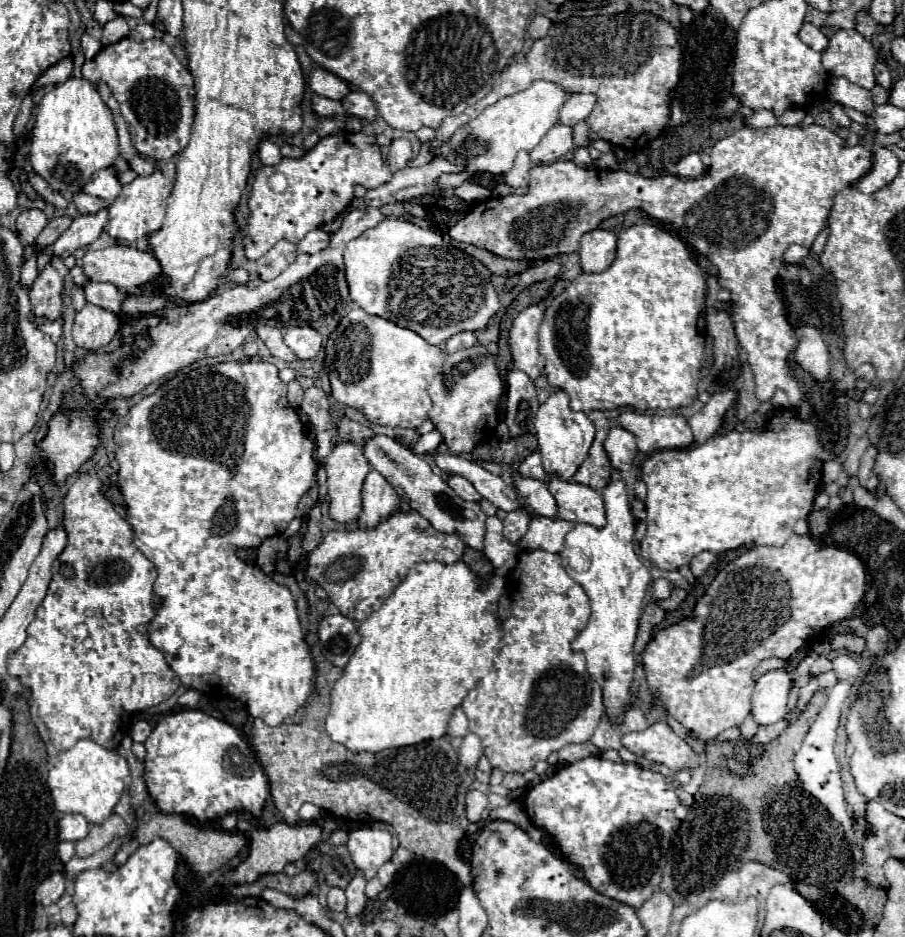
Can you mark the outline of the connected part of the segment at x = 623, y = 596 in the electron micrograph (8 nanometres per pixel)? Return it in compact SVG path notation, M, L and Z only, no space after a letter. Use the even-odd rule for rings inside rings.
M609 482L601 490L601 496L607 506L607 524L603 528L595 528L591 524L575 524L565 538L561 558L567 574L585 588L591 604L589 622L571 642L571 648L585 652L587 670L591 678L603 688L603 704L607 708L605 712L613 724L621 724L625 716L621 708L633 700L629 696L629 686L635 674L633 644L651 576L647 566L635 554L633 534L637 522L631 514L625 482Z

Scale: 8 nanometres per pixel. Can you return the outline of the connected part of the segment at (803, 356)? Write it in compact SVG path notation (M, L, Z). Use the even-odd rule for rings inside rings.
M801 326L795 332L797 346L795 346L795 360L801 364L805 372L809 372L817 382L825 382L829 378L829 350L813 326Z

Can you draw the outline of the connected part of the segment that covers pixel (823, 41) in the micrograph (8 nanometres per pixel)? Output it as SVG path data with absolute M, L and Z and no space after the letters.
M805 22L803 28L799 30L799 38L801 38L801 42L805 42L809 48L813 48L817 52L823 52L827 48L827 44L829 44L825 34L817 26L813 26L809 22Z

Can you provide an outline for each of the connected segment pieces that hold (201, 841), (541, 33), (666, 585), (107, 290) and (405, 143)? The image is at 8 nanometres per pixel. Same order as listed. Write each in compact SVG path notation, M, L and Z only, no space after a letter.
M125 736L125 738L121 740L117 752L119 752L123 758L127 758L127 762L129 762L129 766L131 766L129 796L131 796L131 808L135 810L137 826L135 826L133 838L117 850L113 862L115 862L117 866L121 866L139 846L149 844L153 838L163 838L163 840L167 840L179 854L185 856L185 860L193 866L193 870L197 872L197 876L207 876L211 870L217 870L217 868L221 868L225 862L229 862L229 860L245 846L245 842L247 842L245 834L241 834L241 832L211 830L211 828L199 828L197 824L189 824L189 822L185 824L185 818L179 816L179 814L163 814L163 812L157 808L155 800L151 798L151 794L149 794L149 790L147 790L147 786L145 786L145 782L143 782L143 762L139 762L139 760L133 756L131 744L133 744L131 736Z
M537 15L530 20L528 33L533 40L543 38L548 34L552 21L545 16Z
M664 578L658 579L653 582L651 591L654 600L663 600L670 596L672 586L670 582Z
M89 282L85 286L85 296L87 296L87 302L91 302L95 306L101 306L101 308L121 316L121 304L123 304L125 296L119 294L119 290L113 284Z
M395 138L389 146L389 156L387 156L387 164L389 164L391 172L405 168L409 164L411 156L413 156L411 142L407 138Z

